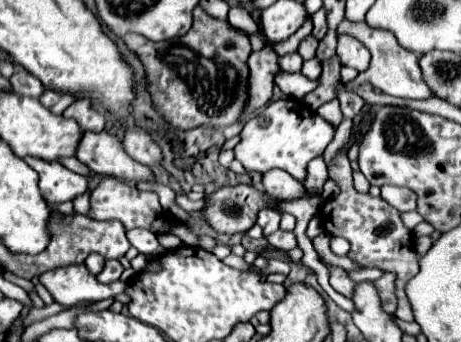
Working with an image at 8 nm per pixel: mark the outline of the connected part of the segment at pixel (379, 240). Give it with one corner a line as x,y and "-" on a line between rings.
344,118
344,122
336,128
336,134
332,142
324,150
324,160
328,164
330,178
340,184
340,194
336,198
326,200
326,204
320,208
320,218
324,224
324,230
330,236
342,236
350,242
348,256
356,260
358,264
366,268
382,268
386,272
396,272
395,284
398,286
398,310
396,318
412,322
414,312
410,308
408,296
406,296
406,284
418,274
418,254
414,252
414,240
410,230
400,220
400,212
392,208
382,198
372,198
370,194
358,194
352,186
352,168
346,152
342,150
342,144
346,144
346,136
350,136
352,120

